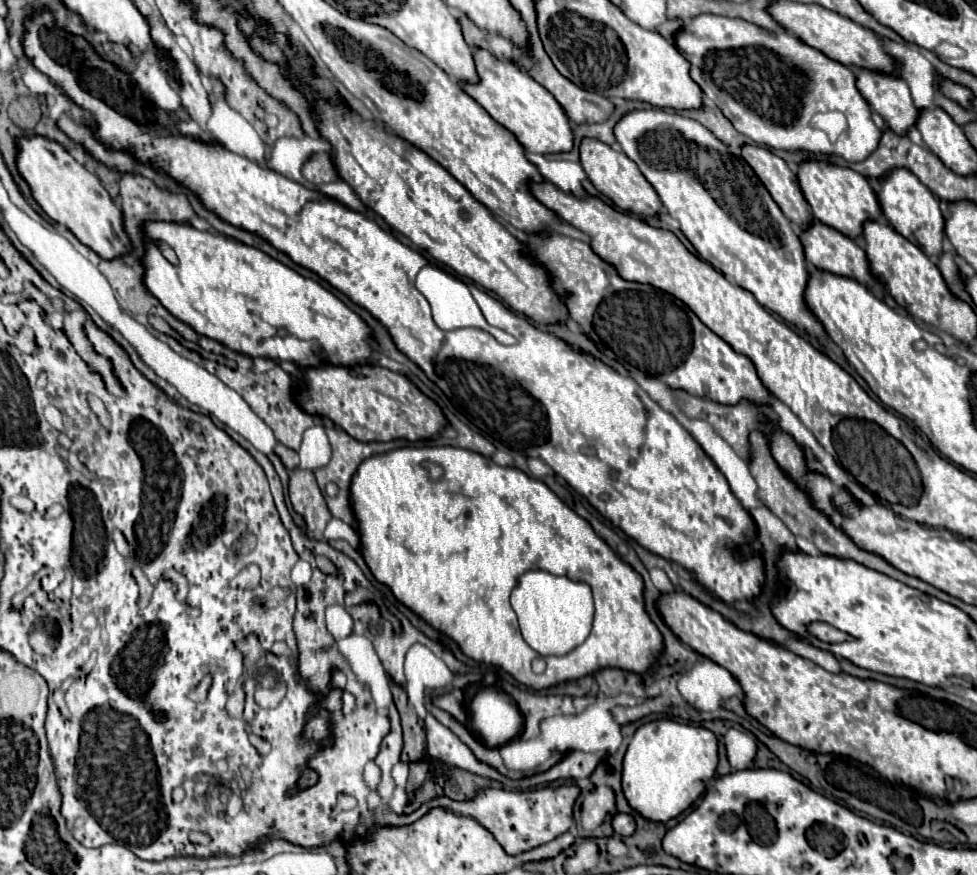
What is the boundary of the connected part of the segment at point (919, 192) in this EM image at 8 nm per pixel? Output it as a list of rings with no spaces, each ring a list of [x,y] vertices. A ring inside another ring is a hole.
[[[894,168],[884,178],[880,178],[878,202],[884,214],[884,220],[912,244],[916,244],[924,254],[938,256],[942,252],[944,238],[944,216],[938,208],[934,194],[906,168]]]

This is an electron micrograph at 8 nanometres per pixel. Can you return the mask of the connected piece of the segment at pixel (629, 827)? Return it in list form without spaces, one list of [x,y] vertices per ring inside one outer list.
[[[616,814],[612,818],[612,826],[614,826],[614,832],[620,834],[620,836],[632,836],[634,830],[636,830],[634,818],[628,816],[628,814]]]

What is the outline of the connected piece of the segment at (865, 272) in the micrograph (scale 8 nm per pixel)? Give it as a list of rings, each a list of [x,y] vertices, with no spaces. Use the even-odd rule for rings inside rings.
[[[812,220],[812,224],[800,232],[800,242],[804,246],[804,256],[808,262],[812,262],[816,268],[820,270],[826,270],[826,272],[832,272],[832,274],[838,274],[838,276],[850,276],[850,278],[856,278],[858,282],[870,286],[870,284],[876,284],[880,288],[880,282],[870,274],[870,268],[868,268],[868,260],[866,260],[866,254],[862,250],[862,246],[858,246],[852,238],[840,234],[838,230],[818,222],[818,220]]]

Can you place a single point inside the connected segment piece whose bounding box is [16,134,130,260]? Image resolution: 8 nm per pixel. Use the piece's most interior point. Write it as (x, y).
(69, 194)

